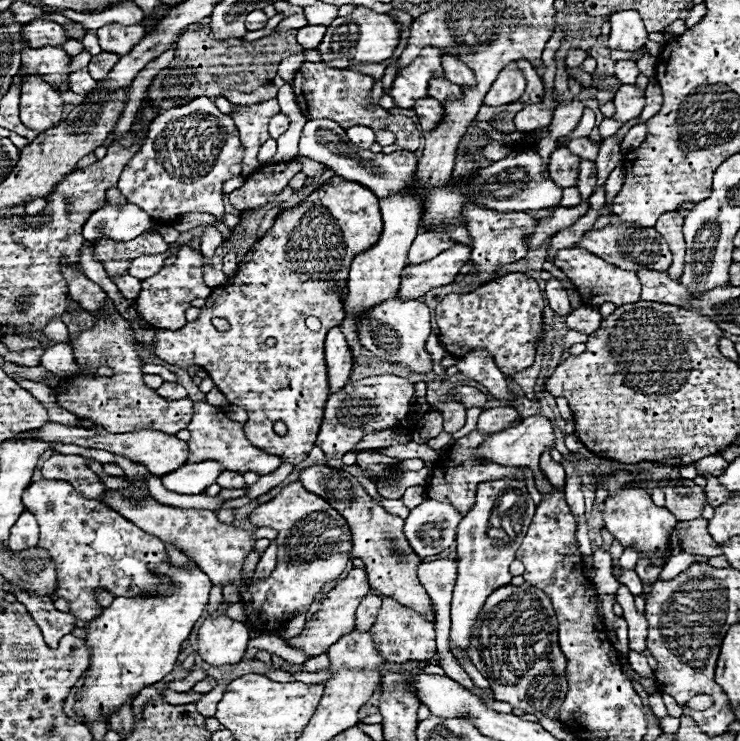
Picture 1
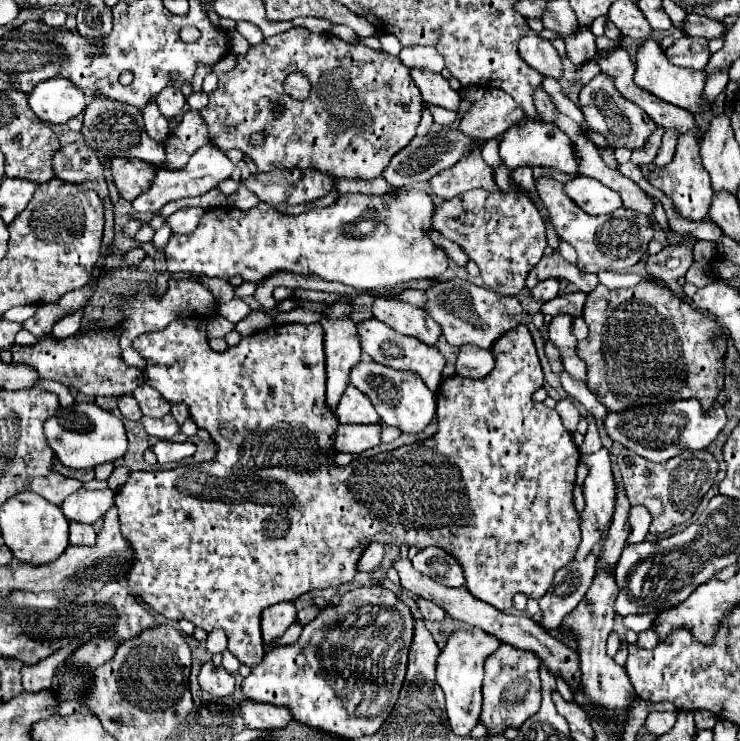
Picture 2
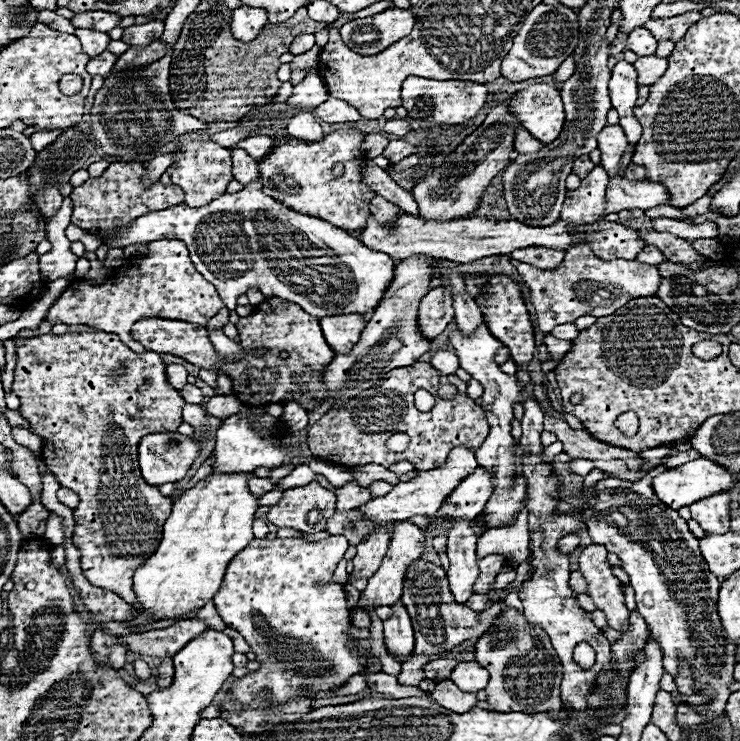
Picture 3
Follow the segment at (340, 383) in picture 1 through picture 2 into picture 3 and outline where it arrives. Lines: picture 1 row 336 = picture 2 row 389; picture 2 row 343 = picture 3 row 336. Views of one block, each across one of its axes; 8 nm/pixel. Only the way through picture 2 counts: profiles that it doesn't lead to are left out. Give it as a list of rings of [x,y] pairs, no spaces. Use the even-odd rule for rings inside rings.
[[[340,314],[320,318],[320,326],[326,342],[334,352],[346,352],[356,344],[360,332],[366,328],[366,316],[362,314]]]

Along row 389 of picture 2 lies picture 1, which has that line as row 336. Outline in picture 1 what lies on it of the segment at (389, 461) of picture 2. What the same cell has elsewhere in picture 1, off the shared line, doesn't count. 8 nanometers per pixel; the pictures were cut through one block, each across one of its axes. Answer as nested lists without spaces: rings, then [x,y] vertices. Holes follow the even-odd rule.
[[[332,176],[332,178],[330,178],[328,182],[324,182],[318,190],[314,190],[308,198],[304,198],[302,202],[298,202],[298,204],[292,206],[292,208],[282,210],[282,212],[276,216],[274,226],[266,232],[266,236],[264,236],[262,240],[258,240],[258,242],[254,244],[254,254],[252,254],[250,262],[246,262],[246,264],[232,276],[232,280],[224,282],[222,286],[218,286],[218,288],[208,296],[206,306],[202,308],[202,314],[200,314],[194,322],[188,322],[184,328],[174,330],[174,332],[172,332],[172,330],[158,330],[158,332],[156,332],[156,338],[154,338],[154,342],[152,342],[152,352],[154,352],[158,358],[166,360],[168,364],[174,364],[174,366],[180,366],[180,368],[190,368],[190,364],[204,366],[204,370],[206,370],[206,372],[210,374],[210,378],[216,382],[218,390],[224,392],[224,396],[228,398],[228,402],[230,402],[230,404],[236,404],[236,406],[240,406],[240,408],[244,408],[244,410],[248,412],[248,420],[244,422],[246,438],[248,438],[256,448],[262,448],[262,450],[266,450],[266,452],[270,452],[270,454],[276,454],[276,456],[280,456],[280,458],[282,458],[284,462],[288,462],[288,464],[294,464],[294,466],[300,464],[304,458],[296,458],[296,456],[306,456],[306,454],[310,452],[310,448],[314,446],[316,436],[318,436],[318,430],[320,430],[320,420],[322,420],[322,416],[324,416],[324,404],[326,404],[326,400],[328,400],[328,396],[330,396],[328,372],[326,372],[326,362],[324,362],[324,338],[326,338],[326,334],[328,334],[330,328],[340,326],[342,320],[344,320],[344,306],[342,306],[342,302],[340,302],[340,296],[328,294],[328,288],[330,288],[332,284],[336,284],[336,282],[338,282],[338,284],[340,284],[340,282],[346,284],[352,258],[358,256],[360,252],[368,250],[370,244],[376,244],[376,240],[378,240],[378,236],[380,236],[380,230],[382,230],[382,216],[380,216],[380,208],[378,208],[378,198],[372,194],[372,190],[368,190],[368,188],[364,188],[364,186],[360,186],[360,184],[352,184],[350,180],[344,180],[344,178],[340,178],[340,176]],[[512,272],[506,276],[494,278],[488,284],[482,284],[480,288],[466,292],[466,294],[448,294],[436,308],[436,322],[438,322],[438,328],[442,334],[440,342],[444,344],[448,354],[452,354],[456,358],[462,358],[464,352],[470,352],[474,348],[484,348],[492,354],[498,368],[506,376],[514,376],[534,364],[536,340],[542,332],[542,306],[544,306],[544,300],[542,300],[542,292],[540,292],[536,280],[532,280],[520,272]],[[308,316],[318,316],[318,318],[322,320],[322,328],[316,330],[316,332],[314,332],[314,330],[308,330],[306,324],[304,324],[304,320],[306,320]],[[212,318],[224,318],[224,320],[228,320],[230,330],[226,330],[226,332],[216,330],[216,328],[212,326]],[[276,422],[284,422],[284,424],[288,426],[286,436],[278,436],[278,434],[274,432],[274,424],[276,424]]]

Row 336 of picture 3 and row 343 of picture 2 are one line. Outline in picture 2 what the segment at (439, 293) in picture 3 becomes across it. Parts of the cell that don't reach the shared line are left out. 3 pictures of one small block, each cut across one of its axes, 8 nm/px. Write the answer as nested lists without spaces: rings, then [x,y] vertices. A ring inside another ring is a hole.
[[[376,298],[372,302],[372,314],[396,332],[414,336],[428,346],[434,346],[442,334],[436,320],[428,316],[424,308],[402,302],[398,298]]]

